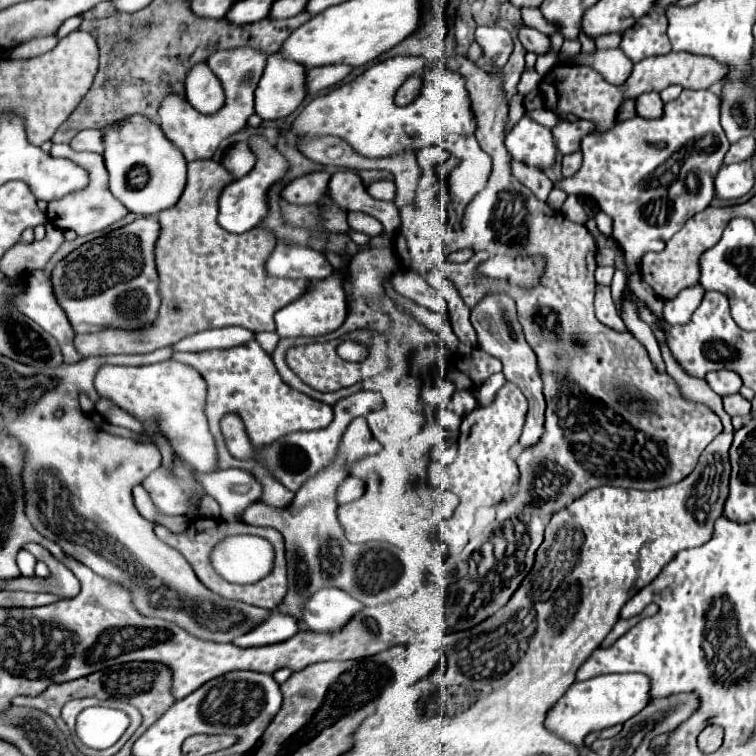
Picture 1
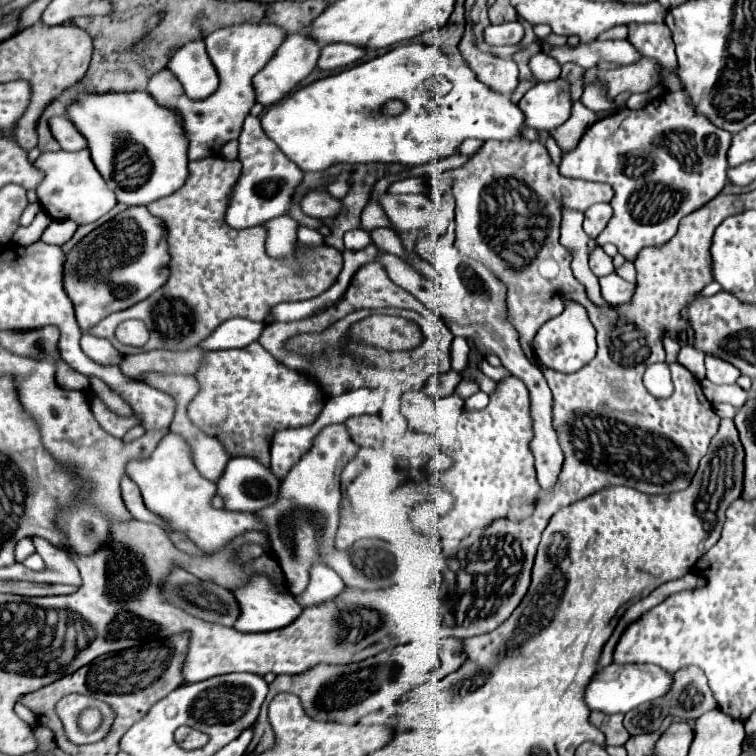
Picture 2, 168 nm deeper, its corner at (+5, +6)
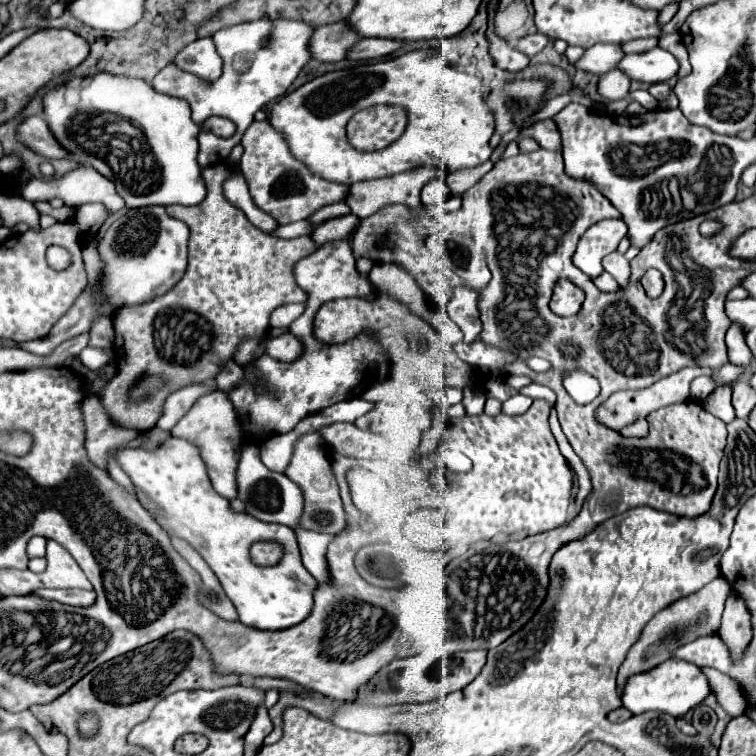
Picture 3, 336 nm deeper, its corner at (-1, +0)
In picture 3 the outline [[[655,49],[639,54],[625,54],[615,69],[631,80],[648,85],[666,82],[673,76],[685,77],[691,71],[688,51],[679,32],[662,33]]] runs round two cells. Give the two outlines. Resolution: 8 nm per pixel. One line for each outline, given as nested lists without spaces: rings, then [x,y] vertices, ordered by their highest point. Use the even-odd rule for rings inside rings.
[[[674,32],[662,33],[657,39],[657,46],[673,54],[676,61],[679,62],[677,77],[685,77],[691,71],[691,65],[690,61],[688,61],[688,51],[683,44],[683,37],[679,32]]]
[[[656,45],[655,49],[639,54],[625,54],[619,59],[615,69],[623,72],[631,80],[638,80],[648,85],[666,82],[677,76],[679,62],[673,54]]]

